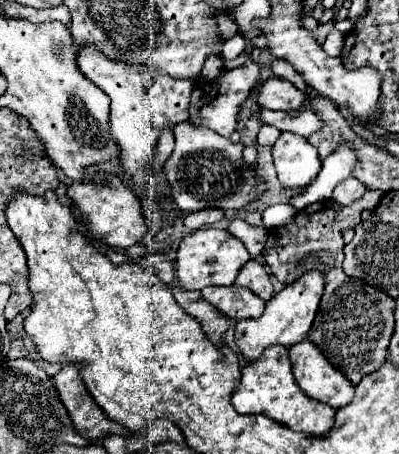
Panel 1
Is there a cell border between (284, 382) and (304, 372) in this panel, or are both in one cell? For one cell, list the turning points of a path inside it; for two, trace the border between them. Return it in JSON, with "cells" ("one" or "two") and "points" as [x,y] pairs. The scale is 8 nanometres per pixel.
{"cells":"two","points":[[289,349],[289,358],[295,382],[301,387],[301,390],[308,394],[309,398],[314,398],[337,409]]}

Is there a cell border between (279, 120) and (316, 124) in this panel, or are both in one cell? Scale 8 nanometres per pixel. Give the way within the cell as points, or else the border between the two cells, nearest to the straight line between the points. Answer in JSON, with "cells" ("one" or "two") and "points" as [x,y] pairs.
{"cells":"one","points":[[294,126]]}

